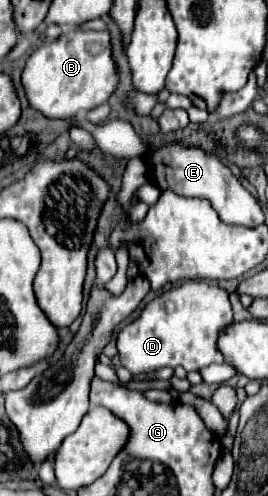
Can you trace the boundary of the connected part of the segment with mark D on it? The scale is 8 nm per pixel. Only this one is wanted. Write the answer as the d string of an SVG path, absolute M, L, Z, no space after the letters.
M187 281L159 297L155 297L135 319L131 325L127 325L119 337L117 337L117 349L121 357L121 365L127 367L133 375L147 373L161 367L175 369L177 365L183 365L187 371L199 371L211 363L223 363L225 357L221 351L217 351L217 339L223 331L223 327L229 327L233 323L233 309L229 303L229 293L217 285L209 285L205 281Z

